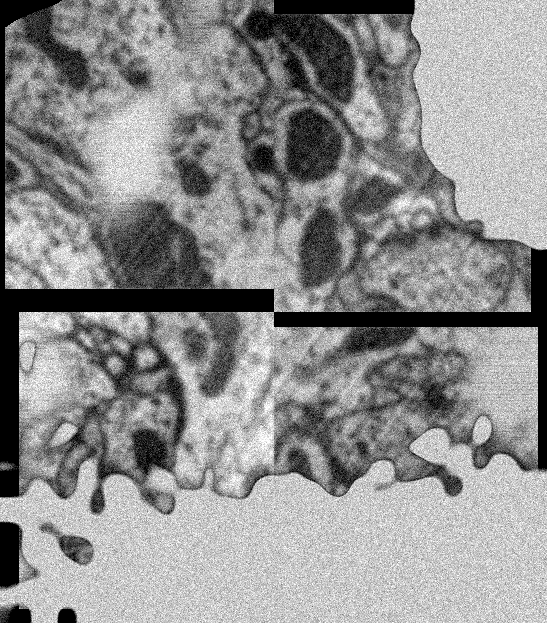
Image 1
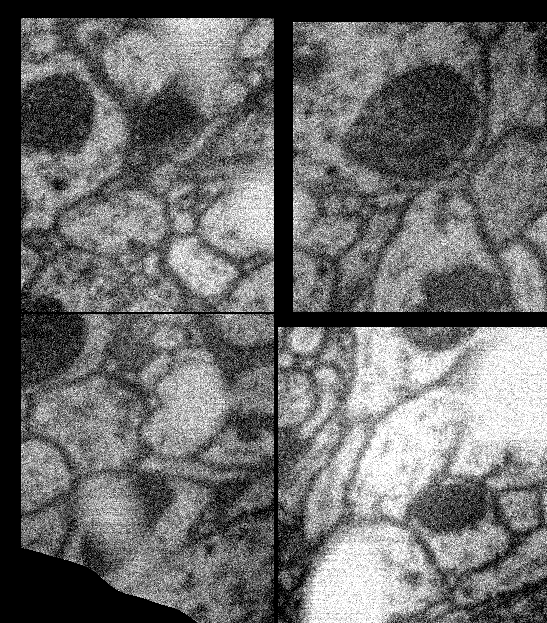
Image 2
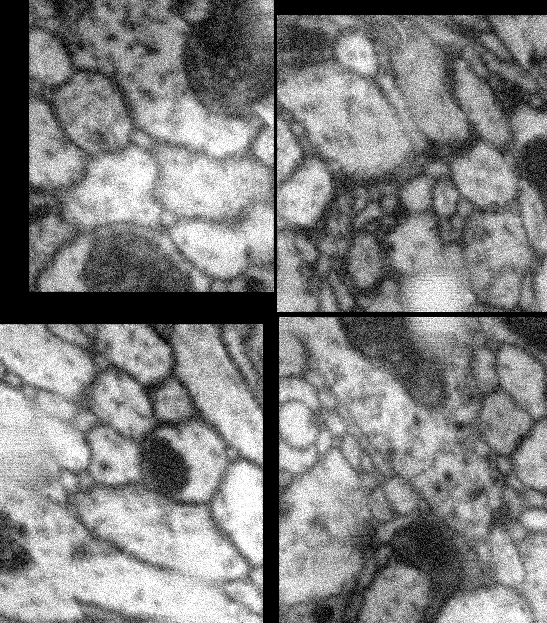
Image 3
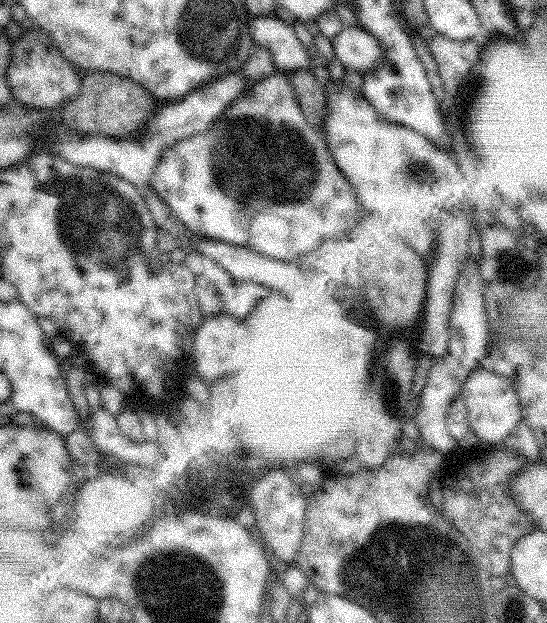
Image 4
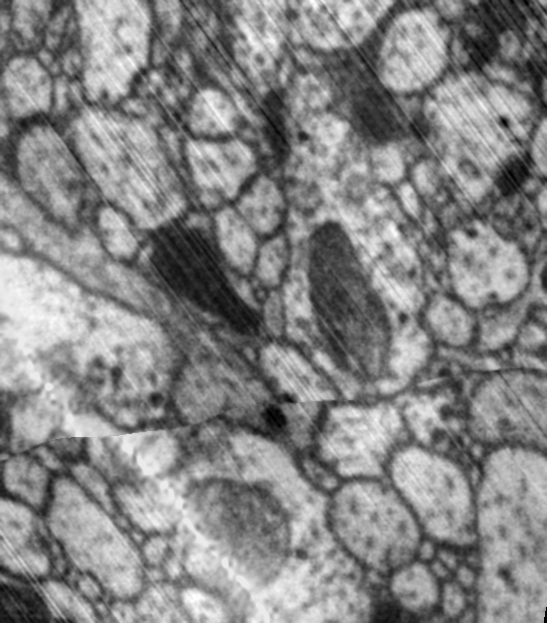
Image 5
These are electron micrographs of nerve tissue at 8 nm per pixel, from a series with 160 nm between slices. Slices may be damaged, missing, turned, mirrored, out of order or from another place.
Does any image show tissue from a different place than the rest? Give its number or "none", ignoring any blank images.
1

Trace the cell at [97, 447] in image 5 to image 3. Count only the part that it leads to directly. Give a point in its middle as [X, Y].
[68, 445]

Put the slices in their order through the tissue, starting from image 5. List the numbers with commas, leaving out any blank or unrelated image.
5, 3, 2, 4

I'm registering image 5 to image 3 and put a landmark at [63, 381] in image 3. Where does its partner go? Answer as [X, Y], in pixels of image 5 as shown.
[106, 527]

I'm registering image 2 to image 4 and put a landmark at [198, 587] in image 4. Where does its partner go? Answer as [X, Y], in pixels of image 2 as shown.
[57, 127]

